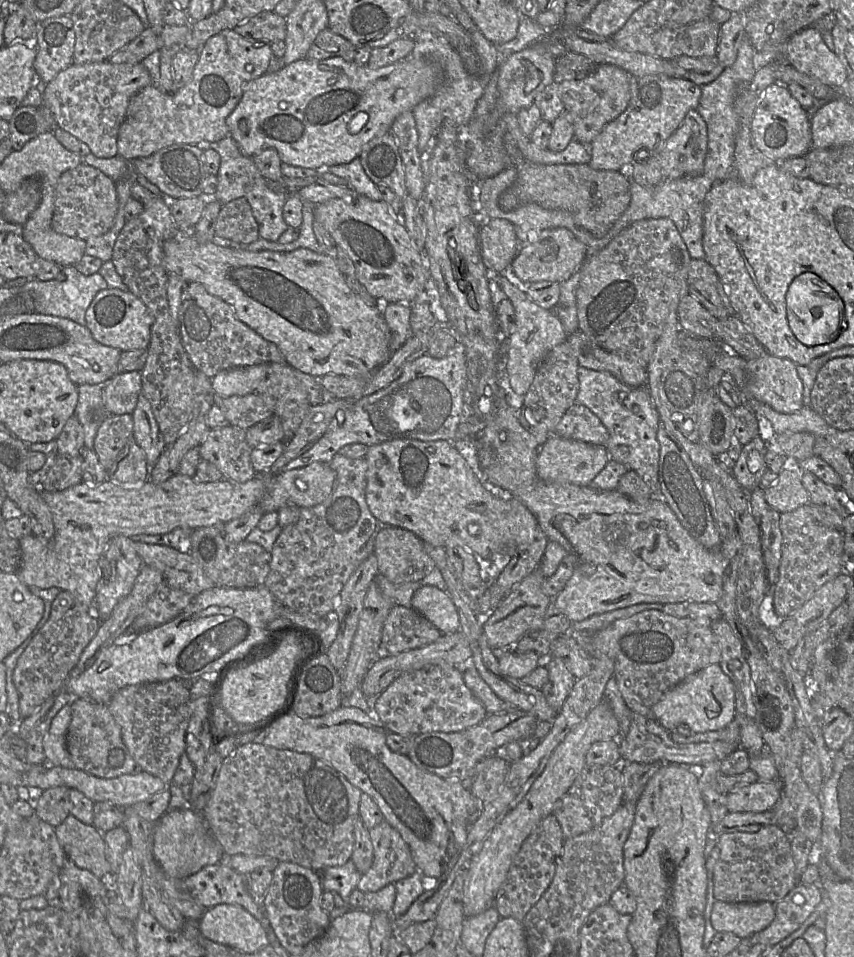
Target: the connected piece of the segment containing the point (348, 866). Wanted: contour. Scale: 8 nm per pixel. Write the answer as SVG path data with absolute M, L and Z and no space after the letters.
M352 859L342 866L326 868L319 875L324 892L338 894L346 903L351 892L357 889L361 877Z

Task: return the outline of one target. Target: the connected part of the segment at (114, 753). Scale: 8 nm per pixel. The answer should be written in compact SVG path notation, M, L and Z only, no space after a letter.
M74 698L70 707L71 722L66 734L66 745L72 768L107 779L143 771L126 747L121 728L109 711L108 705Z

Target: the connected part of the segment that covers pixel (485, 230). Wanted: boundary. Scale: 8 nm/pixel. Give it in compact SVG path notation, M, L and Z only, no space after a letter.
M504 219L481 221L479 247L482 261L492 274L507 273L520 243L513 224Z

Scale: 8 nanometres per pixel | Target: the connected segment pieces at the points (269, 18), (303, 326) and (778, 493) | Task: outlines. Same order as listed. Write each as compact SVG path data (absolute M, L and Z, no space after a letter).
M265 11L238 24L233 30L244 38L269 43L284 42L286 21L274 11Z
M193 229L178 230L165 241L163 249L163 266L168 274L178 275L186 283L200 283L210 294L226 302L241 322L265 340L274 343L294 369L318 380L327 374L369 376L384 365L392 354L392 334L383 317L381 306L368 305L356 295L328 255L305 248L291 252L274 252L224 247L213 241L198 241L193 235Z
M789 463L779 473L777 480L764 489L766 502L779 513L790 512L810 503L808 491L800 476L800 470Z

